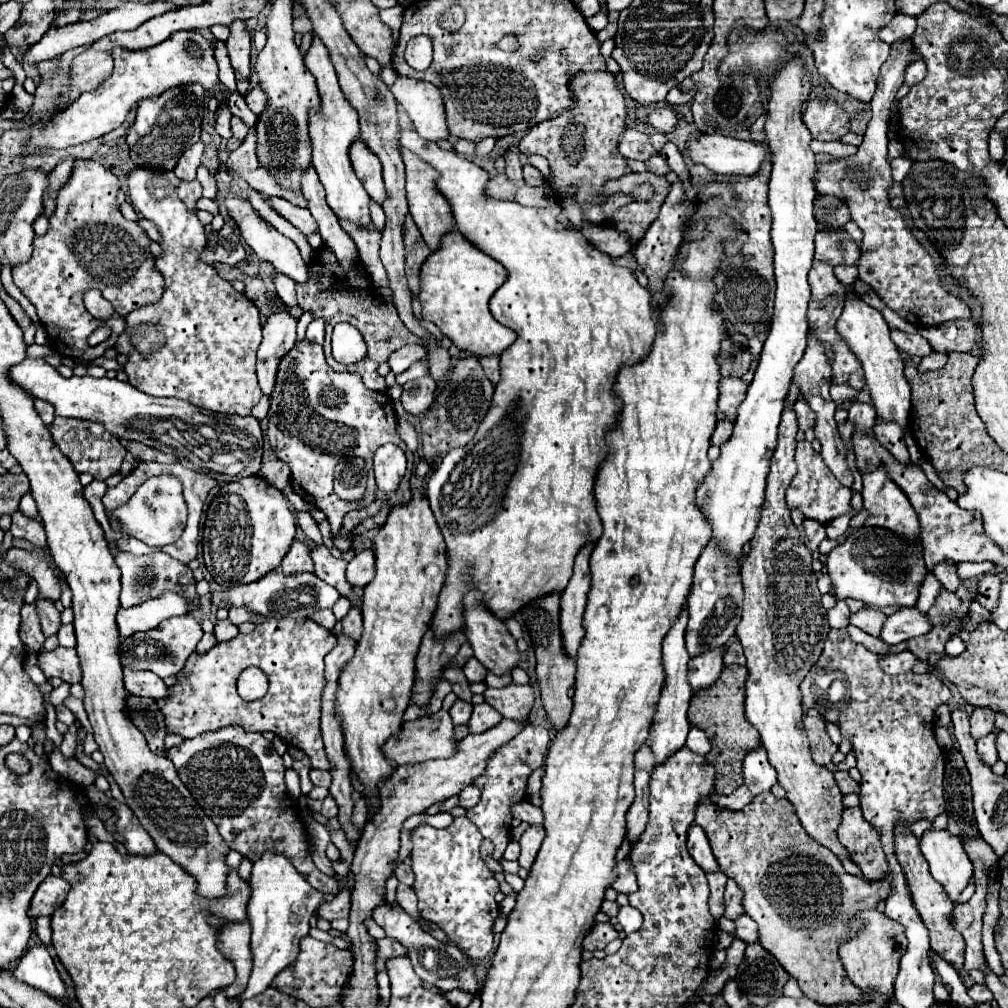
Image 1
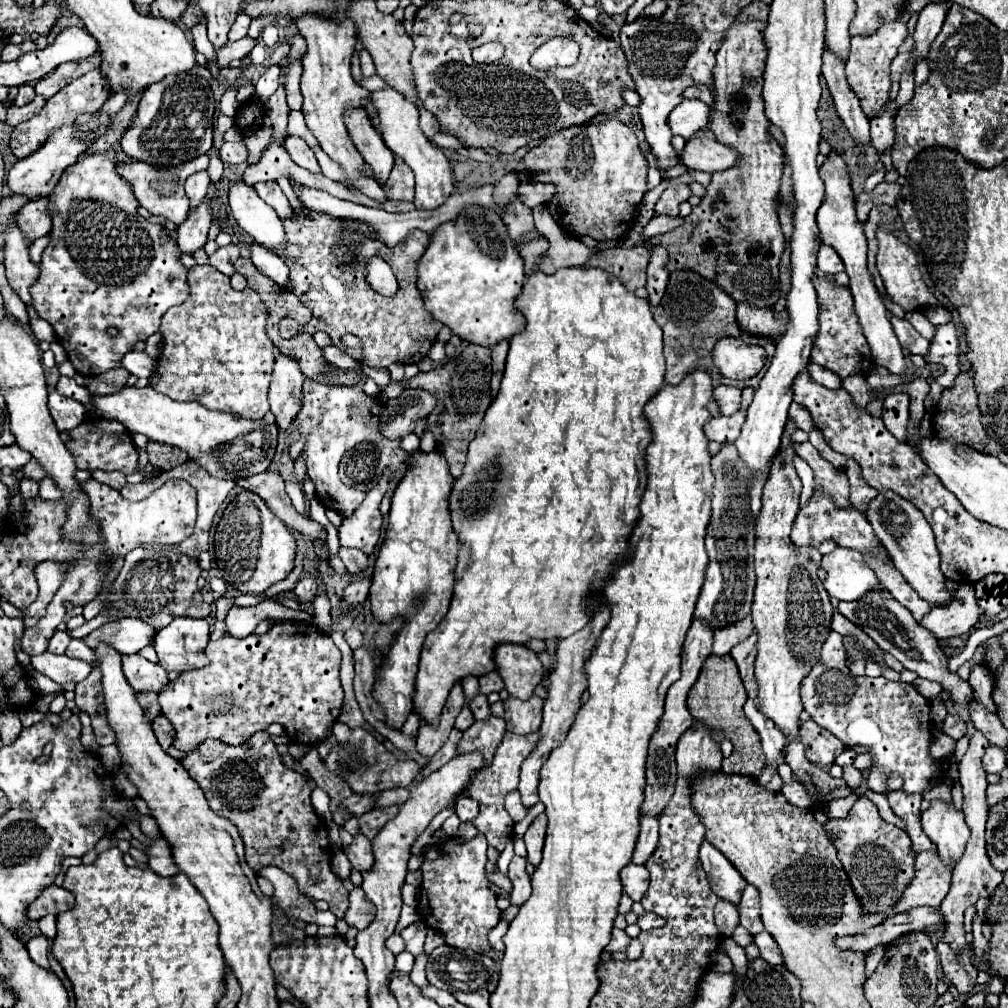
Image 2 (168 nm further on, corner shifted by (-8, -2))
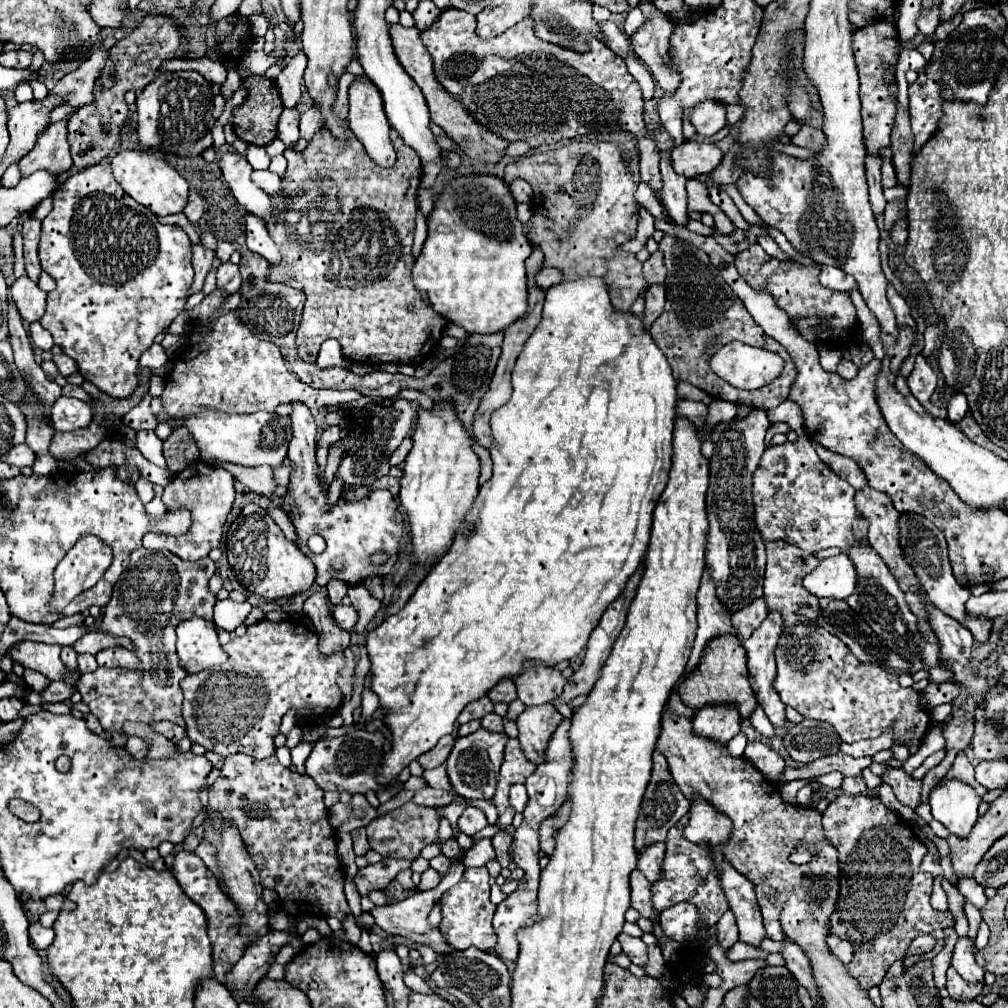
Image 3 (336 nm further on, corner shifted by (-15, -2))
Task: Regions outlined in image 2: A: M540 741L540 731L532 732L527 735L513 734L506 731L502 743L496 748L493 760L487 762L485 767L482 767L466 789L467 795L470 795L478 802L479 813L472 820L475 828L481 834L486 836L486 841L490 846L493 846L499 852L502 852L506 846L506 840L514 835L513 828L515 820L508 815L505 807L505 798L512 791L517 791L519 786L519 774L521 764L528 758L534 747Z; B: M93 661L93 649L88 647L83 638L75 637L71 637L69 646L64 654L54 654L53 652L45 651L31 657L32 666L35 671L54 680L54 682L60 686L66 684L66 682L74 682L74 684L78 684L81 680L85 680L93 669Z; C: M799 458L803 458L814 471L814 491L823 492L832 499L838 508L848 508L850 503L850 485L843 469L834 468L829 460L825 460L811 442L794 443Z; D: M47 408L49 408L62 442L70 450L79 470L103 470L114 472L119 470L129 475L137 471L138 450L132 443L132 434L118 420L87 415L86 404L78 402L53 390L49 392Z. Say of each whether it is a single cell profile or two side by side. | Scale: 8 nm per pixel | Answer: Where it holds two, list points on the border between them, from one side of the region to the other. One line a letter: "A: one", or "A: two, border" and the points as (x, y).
A: one
B: two, border (64, 653), (72, 657), (80, 657), (92, 664)
C: one
D: two, border (87, 415), (74, 427), (59, 431)

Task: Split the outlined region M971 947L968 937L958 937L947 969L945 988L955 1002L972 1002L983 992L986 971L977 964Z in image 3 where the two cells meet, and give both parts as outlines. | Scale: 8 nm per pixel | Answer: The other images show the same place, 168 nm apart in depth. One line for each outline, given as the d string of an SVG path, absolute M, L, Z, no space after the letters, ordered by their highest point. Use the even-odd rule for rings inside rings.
M958 937L953 949L951 965L967 983L984 984L983 976L986 971L977 964L971 947L972 942L968 937Z
M952 965L947 969L946 986L949 996L955 1002L972 1002L981 992L983 992L984 984L967 983L963 980L959 973L955 971Z

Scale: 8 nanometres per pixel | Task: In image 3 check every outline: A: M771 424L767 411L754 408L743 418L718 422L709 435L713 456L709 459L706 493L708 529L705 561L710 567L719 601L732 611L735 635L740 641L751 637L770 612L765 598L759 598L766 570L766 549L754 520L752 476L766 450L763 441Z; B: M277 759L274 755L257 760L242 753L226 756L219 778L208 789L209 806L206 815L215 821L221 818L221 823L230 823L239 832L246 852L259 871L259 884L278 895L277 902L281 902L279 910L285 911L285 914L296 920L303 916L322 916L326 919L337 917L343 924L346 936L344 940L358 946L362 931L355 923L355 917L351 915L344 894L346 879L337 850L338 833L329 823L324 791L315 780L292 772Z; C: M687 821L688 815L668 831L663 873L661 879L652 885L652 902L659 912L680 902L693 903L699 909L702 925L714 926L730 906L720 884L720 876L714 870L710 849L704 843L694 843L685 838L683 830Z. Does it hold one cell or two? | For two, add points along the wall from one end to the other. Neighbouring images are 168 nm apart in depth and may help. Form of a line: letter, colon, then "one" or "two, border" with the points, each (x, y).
A: two, border (758, 598), (756, 597), (732, 613)
B: one
C: one

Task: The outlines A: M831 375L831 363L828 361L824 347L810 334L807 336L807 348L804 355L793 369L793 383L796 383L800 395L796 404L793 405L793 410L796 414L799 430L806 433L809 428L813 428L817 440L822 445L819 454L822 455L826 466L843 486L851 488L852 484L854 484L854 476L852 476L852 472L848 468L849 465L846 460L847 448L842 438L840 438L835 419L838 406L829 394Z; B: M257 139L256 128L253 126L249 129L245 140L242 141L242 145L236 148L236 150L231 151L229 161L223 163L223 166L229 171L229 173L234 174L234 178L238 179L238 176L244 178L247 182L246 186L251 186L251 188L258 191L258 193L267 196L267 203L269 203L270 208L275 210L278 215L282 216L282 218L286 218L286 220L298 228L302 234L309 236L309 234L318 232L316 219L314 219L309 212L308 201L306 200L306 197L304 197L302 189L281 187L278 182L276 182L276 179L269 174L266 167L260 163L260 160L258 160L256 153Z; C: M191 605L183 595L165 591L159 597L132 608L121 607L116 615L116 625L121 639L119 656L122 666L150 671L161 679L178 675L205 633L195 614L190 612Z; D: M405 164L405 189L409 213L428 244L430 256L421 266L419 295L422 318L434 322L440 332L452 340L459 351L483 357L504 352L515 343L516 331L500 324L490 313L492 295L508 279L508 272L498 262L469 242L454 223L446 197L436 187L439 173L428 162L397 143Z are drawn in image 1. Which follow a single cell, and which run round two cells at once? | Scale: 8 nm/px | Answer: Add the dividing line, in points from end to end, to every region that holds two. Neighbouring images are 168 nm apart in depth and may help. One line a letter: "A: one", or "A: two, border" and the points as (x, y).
A: two, border (800, 395), (815, 415), (813, 427)
B: two, border (267, 197), (269, 195), (276, 195), (298, 207), (308, 209)
C: two, border (189, 612), (167, 617), (156, 627), (137, 631), (121, 641)
D: two, border (455, 228), (449, 230), (439, 240), (437, 248), (431, 251)

